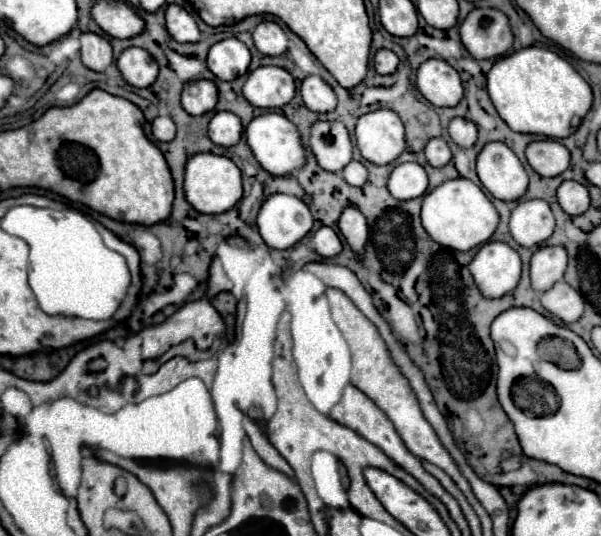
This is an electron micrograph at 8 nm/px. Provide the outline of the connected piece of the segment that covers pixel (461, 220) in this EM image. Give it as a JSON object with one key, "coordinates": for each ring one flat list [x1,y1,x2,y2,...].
{"coordinates":[[455,178,443,182,439,188,425,194,421,220,423,220,423,228,435,242,465,252,485,244,491,238,491,234,499,224,499,214,479,186,475,186,467,178]]}

